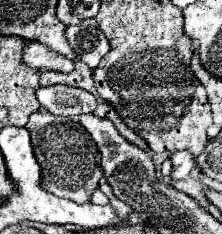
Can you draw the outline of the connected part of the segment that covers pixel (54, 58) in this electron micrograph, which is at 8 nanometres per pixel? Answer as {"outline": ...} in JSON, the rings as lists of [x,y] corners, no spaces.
{"outline":[[[29,41],[25,45],[23,61],[35,69],[51,69],[51,71],[61,71],[61,73],[71,73],[75,69],[75,63],[71,59],[67,59],[65,55],[59,55],[59,53],[51,51],[49,47],[35,43],[35,41]]]}

